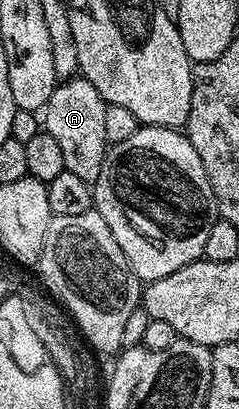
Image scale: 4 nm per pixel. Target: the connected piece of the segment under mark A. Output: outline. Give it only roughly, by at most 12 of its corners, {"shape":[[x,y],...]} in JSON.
{"shape":[[63,80],[44,109],[67,172],[93,186],[104,166],[107,103]]}

